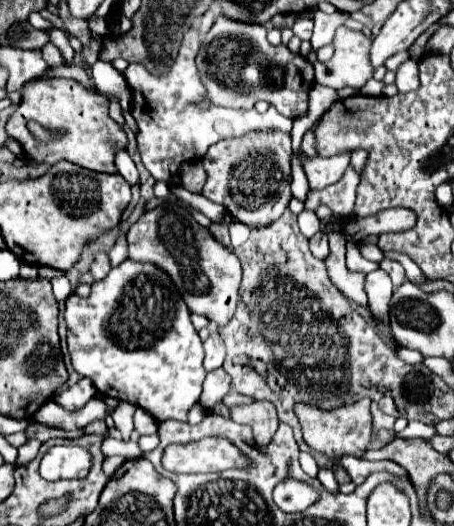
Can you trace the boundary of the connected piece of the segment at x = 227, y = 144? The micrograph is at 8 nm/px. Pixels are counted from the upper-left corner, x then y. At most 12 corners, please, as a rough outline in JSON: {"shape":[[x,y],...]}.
{"shape":[[291,135],[211,145],[203,195],[267,227],[291,201]]}

